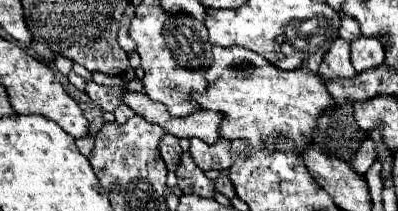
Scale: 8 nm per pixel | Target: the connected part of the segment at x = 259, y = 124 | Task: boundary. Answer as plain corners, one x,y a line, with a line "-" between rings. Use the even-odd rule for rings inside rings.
214,47
214,63
206,71
206,81
206,91
198,93
194,101
198,101
202,111
216,111
222,115
218,127
220,137
228,141
244,139
248,147
264,145
264,135
282,135
290,139
298,151
304,151
310,143
308,139
318,115
328,107
334,107
334,101
318,75
306,69
280,71
248,49

